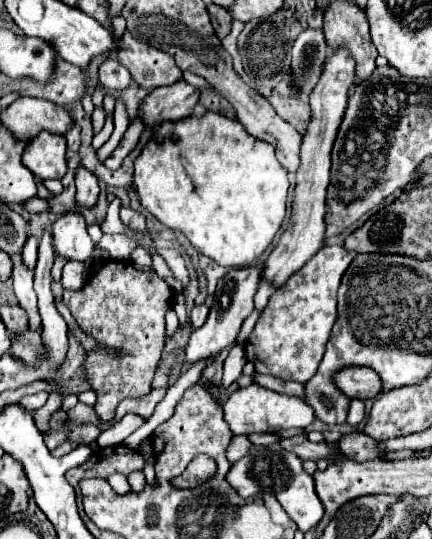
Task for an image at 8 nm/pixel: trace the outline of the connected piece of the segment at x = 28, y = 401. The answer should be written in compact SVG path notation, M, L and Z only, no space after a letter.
M37 392L37 394L33 394L33 396L23 396L19 402L25 406L25 408L41 408L45 402L47 402L47 392Z

